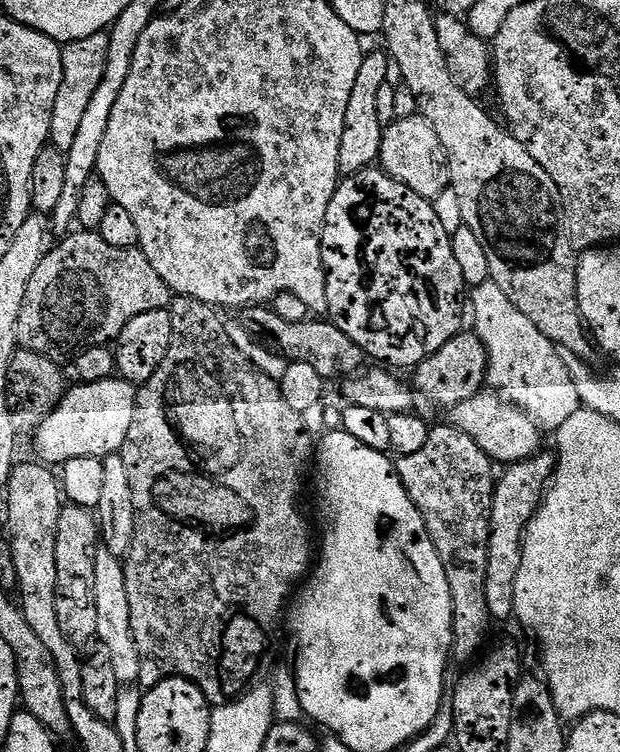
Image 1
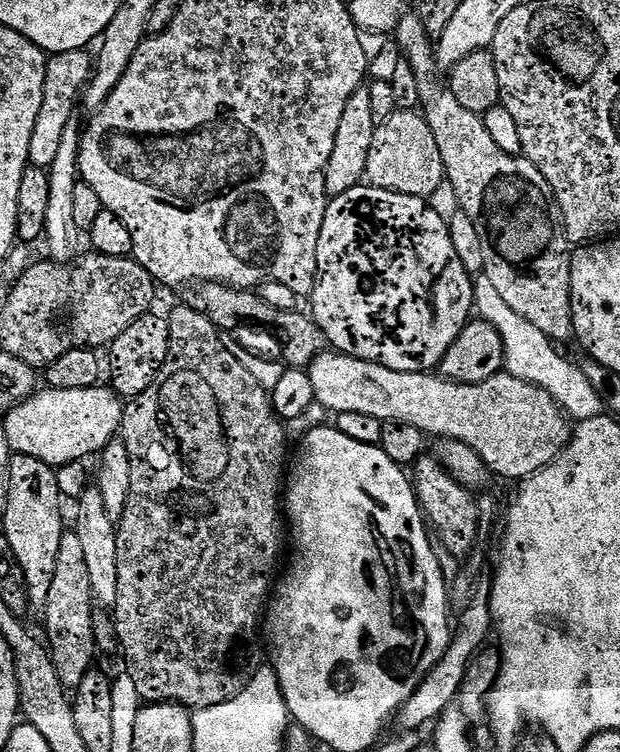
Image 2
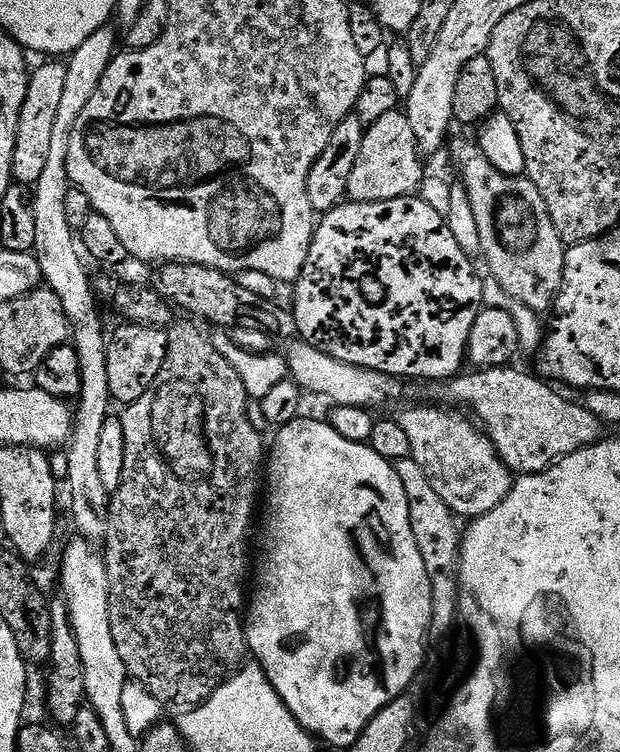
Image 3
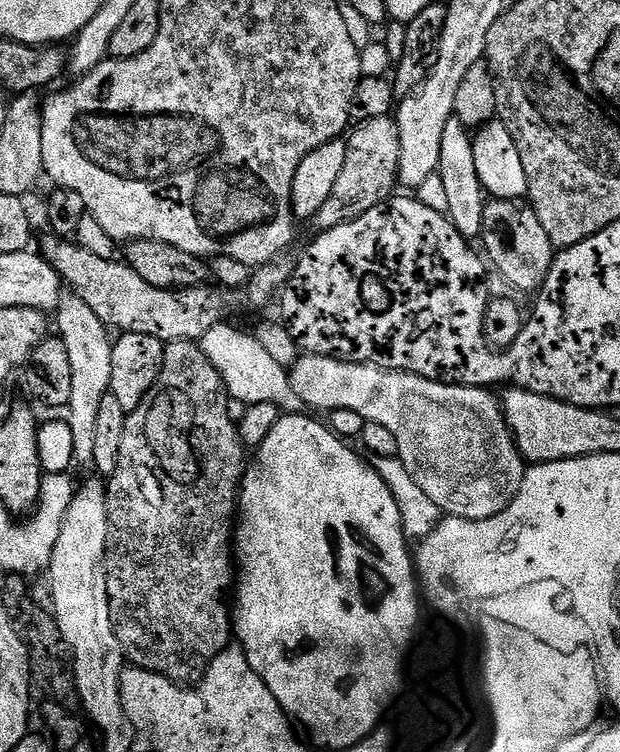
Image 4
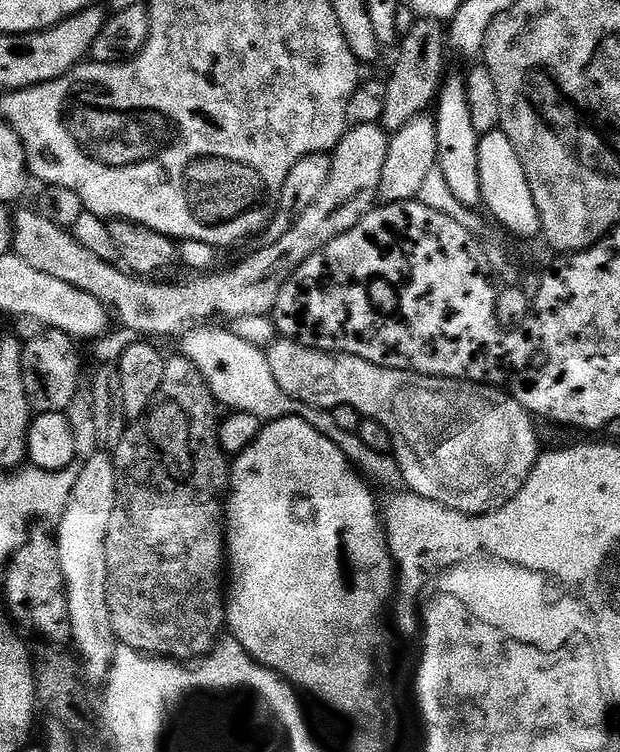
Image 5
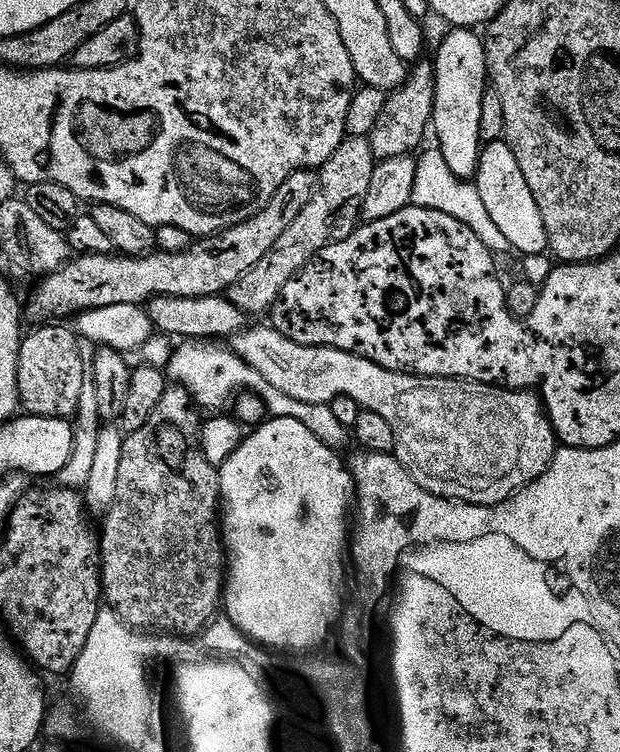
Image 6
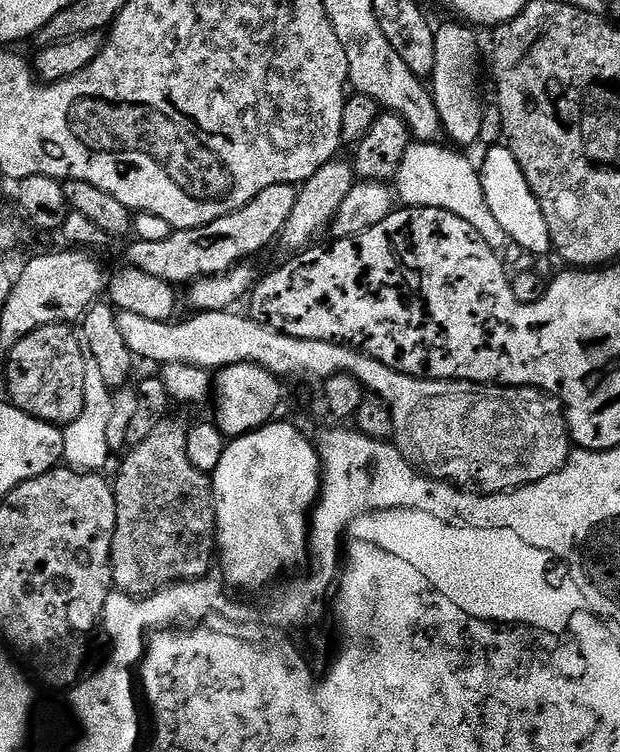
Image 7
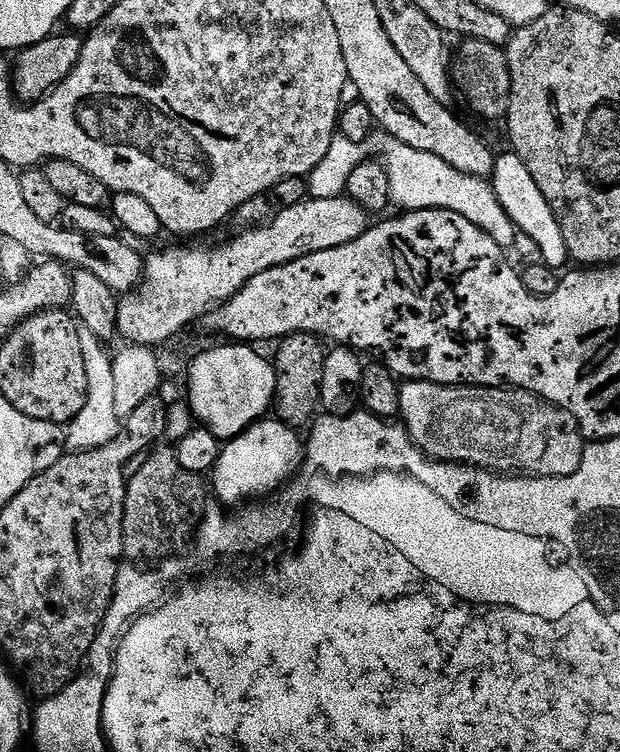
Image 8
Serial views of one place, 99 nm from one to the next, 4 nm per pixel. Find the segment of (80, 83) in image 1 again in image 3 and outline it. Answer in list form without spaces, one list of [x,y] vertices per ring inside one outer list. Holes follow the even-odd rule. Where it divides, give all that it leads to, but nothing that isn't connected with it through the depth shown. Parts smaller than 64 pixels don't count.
[[[48,62],[41,68],[33,67],[28,77],[26,102],[22,102],[22,114],[18,122],[18,138],[14,142],[12,178],[17,185],[34,186],[42,178],[46,157],[50,154],[50,138],[54,135],[54,118],[58,118],[58,102],[62,102],[62,90],[66,87],[66,67],[60,62]]]

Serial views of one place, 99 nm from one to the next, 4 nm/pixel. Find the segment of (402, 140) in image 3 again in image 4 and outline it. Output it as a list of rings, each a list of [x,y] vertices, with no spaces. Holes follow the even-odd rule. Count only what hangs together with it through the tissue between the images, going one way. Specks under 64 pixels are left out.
[[[383,116],[382,118],[374,118],[373,120],[357,123],[355,127],[351,129],[351,132],[353,131],[352,137],[350,137],[350,132],[346,140],[348,149],[336,179],[334,194],[317,207],[321,207],[316,212],[317,229],[323,230],[344,224],[350,219],[350,213],[353,217],[360,216],[366,210],[383,204],[385,200],[389,199],[397,191],[398,177],[400,175],[400,139],[398,138],[398,126],[395,119],[392,116]]]

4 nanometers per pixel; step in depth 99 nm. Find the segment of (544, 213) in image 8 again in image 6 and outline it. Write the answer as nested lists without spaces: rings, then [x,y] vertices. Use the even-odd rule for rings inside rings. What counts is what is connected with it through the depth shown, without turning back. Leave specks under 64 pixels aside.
[[[496,140],[481,149],[479,168],[474,177],[476,189],[482,195],[482,202],[497,223],[498,230],[505,235],[509,247],[526,256],[544,254],[548,249],[548,239],[543,225],[542,212],[534,200],[534,194],[518,167],[514,152],[503,140]]]

